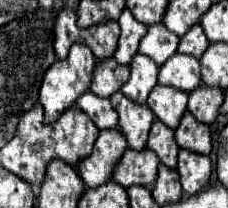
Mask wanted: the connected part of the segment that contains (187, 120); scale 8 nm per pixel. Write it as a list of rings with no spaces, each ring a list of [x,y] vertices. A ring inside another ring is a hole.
[[[189,112],[181,118],[181,124],[175,130],[175,140],[181,148],[191,150],[195,154],[209,154],[211,152],[211,132],[207,124],[197,122]]]

